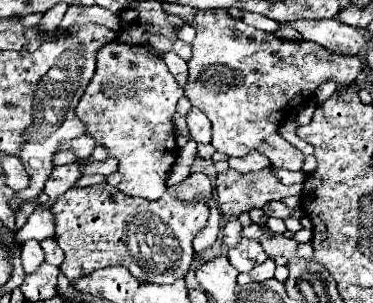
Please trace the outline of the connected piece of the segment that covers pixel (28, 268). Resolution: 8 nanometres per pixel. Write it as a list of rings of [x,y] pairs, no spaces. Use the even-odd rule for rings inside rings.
[[[25,241],[21,247],[21,257],[23,257],[25,273],[33,273],[45,261],[45,253],[39,241]]]

